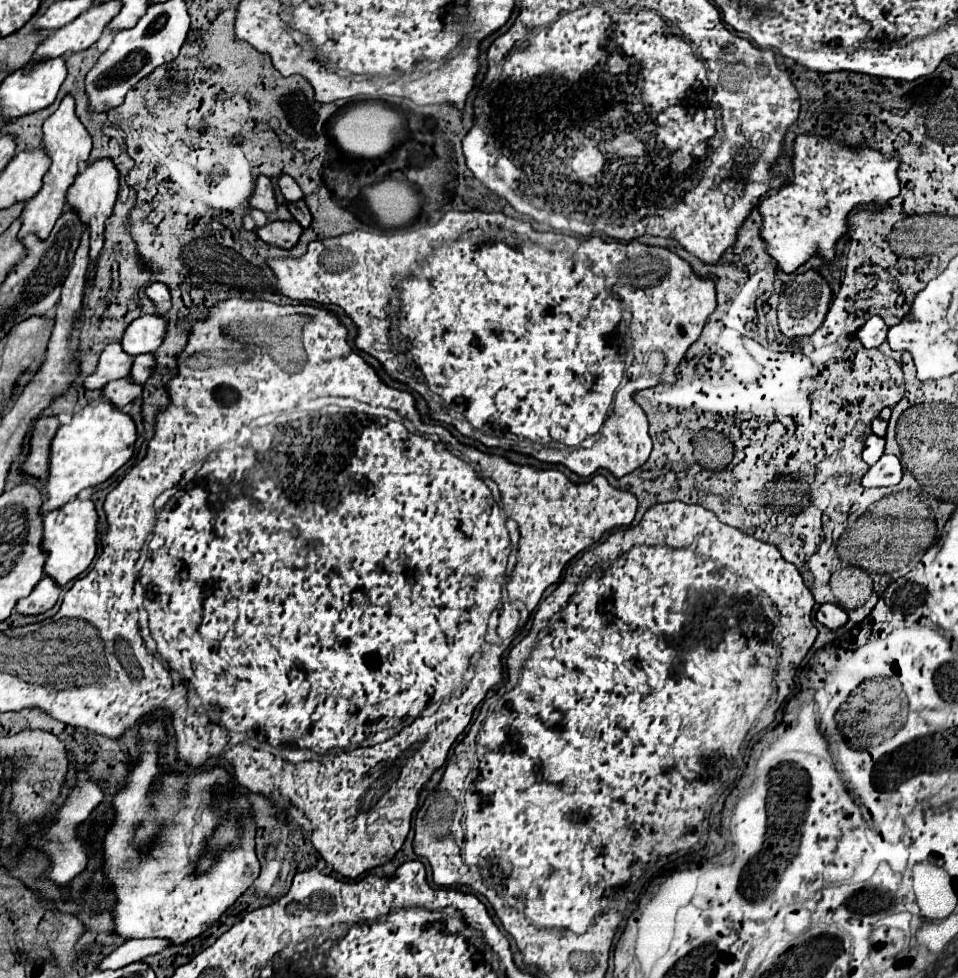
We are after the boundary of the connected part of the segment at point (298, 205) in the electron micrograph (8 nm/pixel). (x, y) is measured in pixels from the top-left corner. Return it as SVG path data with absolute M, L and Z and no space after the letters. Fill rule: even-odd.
M301 199L301 201L293 201L293 203L287 203L287 209L291 211L291 215L295 217L295 221L297 221L303 229L311 223L311 213L309 213L309 209L307 209L307 205L305 205L303 199Z

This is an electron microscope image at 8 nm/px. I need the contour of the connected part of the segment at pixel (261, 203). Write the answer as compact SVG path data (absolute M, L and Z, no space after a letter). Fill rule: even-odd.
M259 175L255 181L255 189L249 197L249 207L251 209L261 209L263 213L273 213L275 211L275 197L273 197L273 185L271 179L265 175Z

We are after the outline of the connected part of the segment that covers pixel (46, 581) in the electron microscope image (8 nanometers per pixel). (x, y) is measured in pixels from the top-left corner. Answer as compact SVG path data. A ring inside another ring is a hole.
M43 577L35 585L35 589L17 603L15 611L21 613L21 615L39 615L39 613L45 613L47 609L51 609L55 605L59 593L61 593L61 587L55 585L49 577Z

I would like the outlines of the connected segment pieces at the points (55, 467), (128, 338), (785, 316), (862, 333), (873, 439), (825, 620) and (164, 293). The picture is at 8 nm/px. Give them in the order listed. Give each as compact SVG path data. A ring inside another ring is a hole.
M101 401L99 405L83 407L71 419L71 423L61 425L51 441L49 457L49 475L45 485L45 501L39 509L39 515L45 515L53 509L63 507L77 497L79 491L95 487L107 481L121 465L125 465L133 455L133 443L137 439L135 423L129 415L115 409L111 403Z
M141 315L135 319L123 333L121 347L129 355L141 355L141 353L153 353L161 341L163 341L163 329L165 319L157 315Z
M807 271L803 275L795 277L795 281L781 295L781 301L777 307L779 331L789 339L813 335L819 329L819 325L825 321L825 315L829 309L829 299L831 299L831 289L817 271Z
M871 317L857 333L859 341L863 343L863 347L871 349L871 347L879 347L883 341L885 341L885 335L887 335L889 327L883 323L881 317Z
M871 433L871 435L867 437L865 447L863 447L863 453L861 453L863 461L865 461L867 465L873 465L875 461L879 461L879 457L883 455L883 447L885 447L885 439Z
M825 603L817 611L817 621L829 629L837 629L847 623L847 613L835 603Z
M151 283L151 285L145 289L145 295L147 295L153 303L161 303L161 301L169 301L169 299L171 299L169 289L167 289L167 285L163 285L163 283Z

